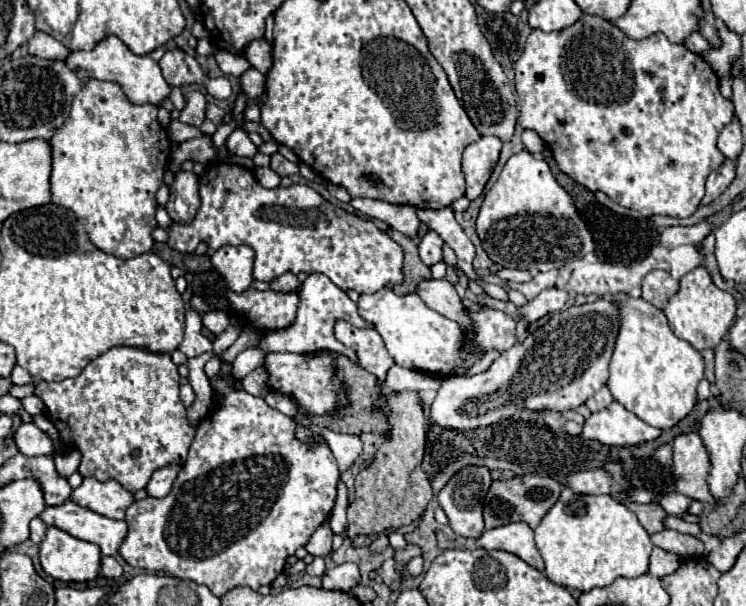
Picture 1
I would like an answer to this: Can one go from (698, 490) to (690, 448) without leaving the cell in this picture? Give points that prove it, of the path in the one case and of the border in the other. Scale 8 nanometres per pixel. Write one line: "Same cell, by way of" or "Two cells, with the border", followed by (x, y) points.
Same cell, by way of (692, 469)

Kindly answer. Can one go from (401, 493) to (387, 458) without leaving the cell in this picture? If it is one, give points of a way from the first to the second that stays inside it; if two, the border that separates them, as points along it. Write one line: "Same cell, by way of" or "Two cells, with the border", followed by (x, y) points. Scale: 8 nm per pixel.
Same cell, by way of (401, 484)

